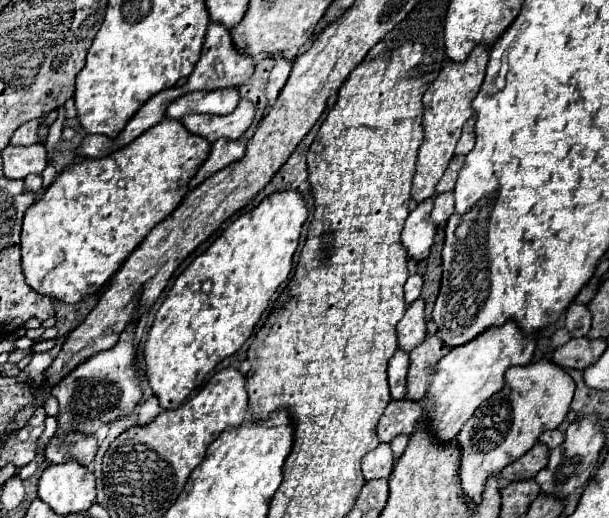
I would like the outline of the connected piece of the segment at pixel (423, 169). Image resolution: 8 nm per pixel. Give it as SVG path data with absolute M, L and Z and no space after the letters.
M476 46L466 62L446 62L440 70L440 76L434 80L434 84L426 90L422 102L424 102L424 142L418 150L418 164L412 184L412 200L420 204L420 200L428 200L434 196L434 188L438 180L442 178L448 162L454 156L456 142L462 134L462 126L468 118L472 118L472 100L480 92L480 86L484 82L488 64L488 50L484 46Z

